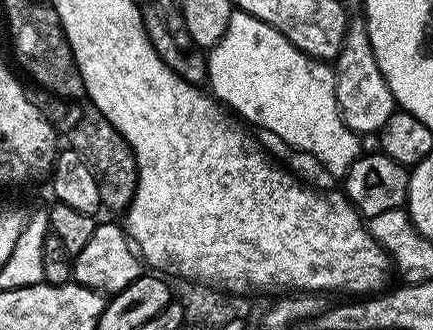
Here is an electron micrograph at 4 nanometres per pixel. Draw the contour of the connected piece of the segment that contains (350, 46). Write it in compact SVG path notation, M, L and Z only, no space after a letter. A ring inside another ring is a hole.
M351 18L347 22L342 54L336 60L334 80L338 109L342 112L342 120L346 122L348 129L352 129L359 137L373 136L381 131L384 121L392 117L396 104L392 89L388 89L388 81L384 81L384 73L380 73L380 65L376 65L365 18Z

